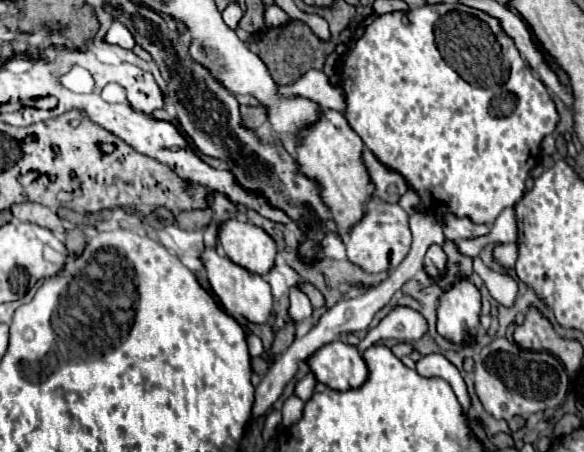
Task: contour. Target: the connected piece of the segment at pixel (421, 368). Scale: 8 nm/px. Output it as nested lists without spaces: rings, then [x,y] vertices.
[[[431,353],[431,355],[421,357],[421,359],[417,361],[417,373],[419,373],[421,377],[427,377],[427,379],[431,379],[431,377],[441,377],[441,379],[445,379],[445,381],[453,387],[453,391],[455,391],[455,395],[457,395],[457,399],[459,399],[459,403],[461,403],[461,407],[463,407],[463,413],[465,413],[465,415],[469,413],[469,409],[471,409],[471,397],[469,397],[469,393],[467,393],[465,381],[463,381],[459,369],[457,369],[453,363],[449,363],[443,355]]]

